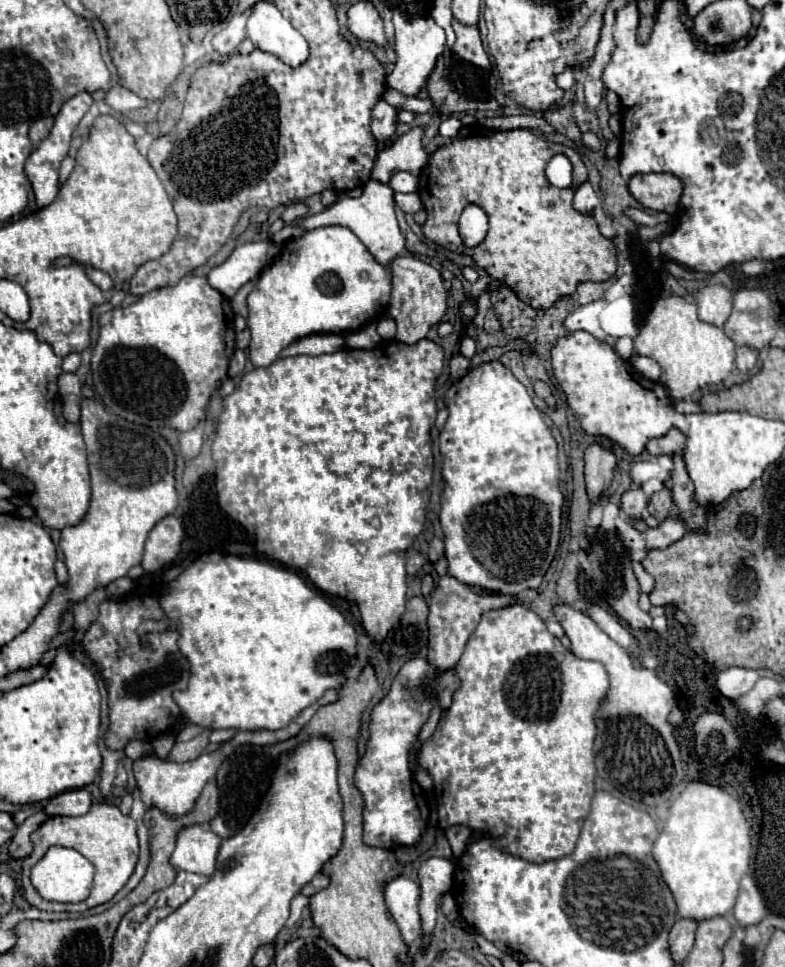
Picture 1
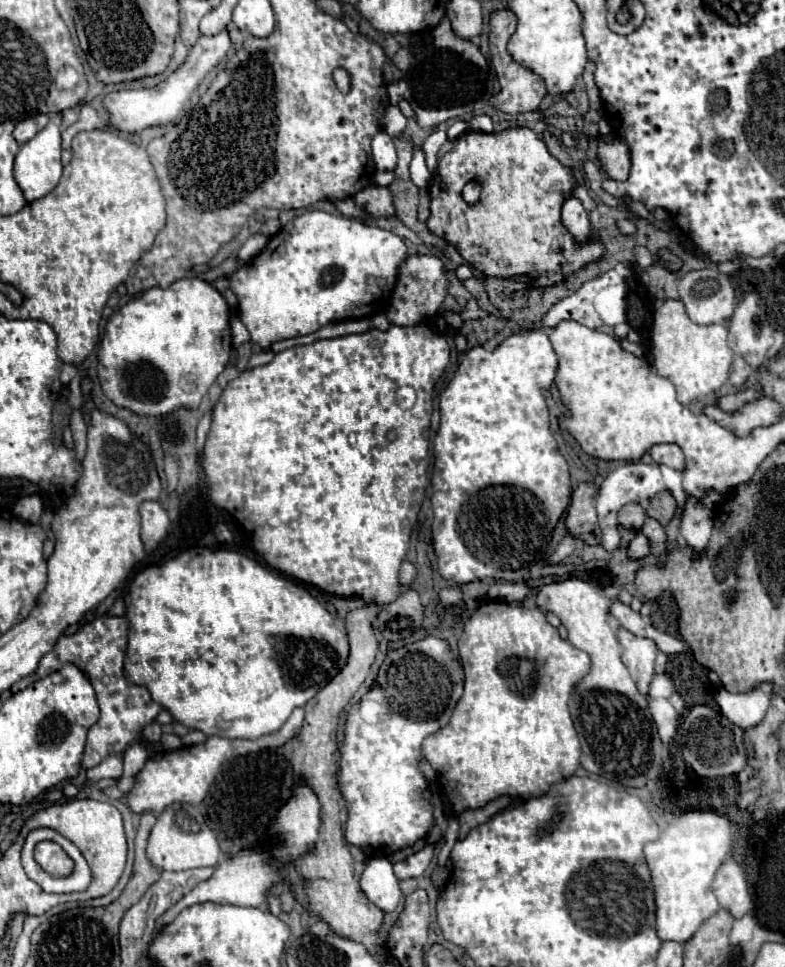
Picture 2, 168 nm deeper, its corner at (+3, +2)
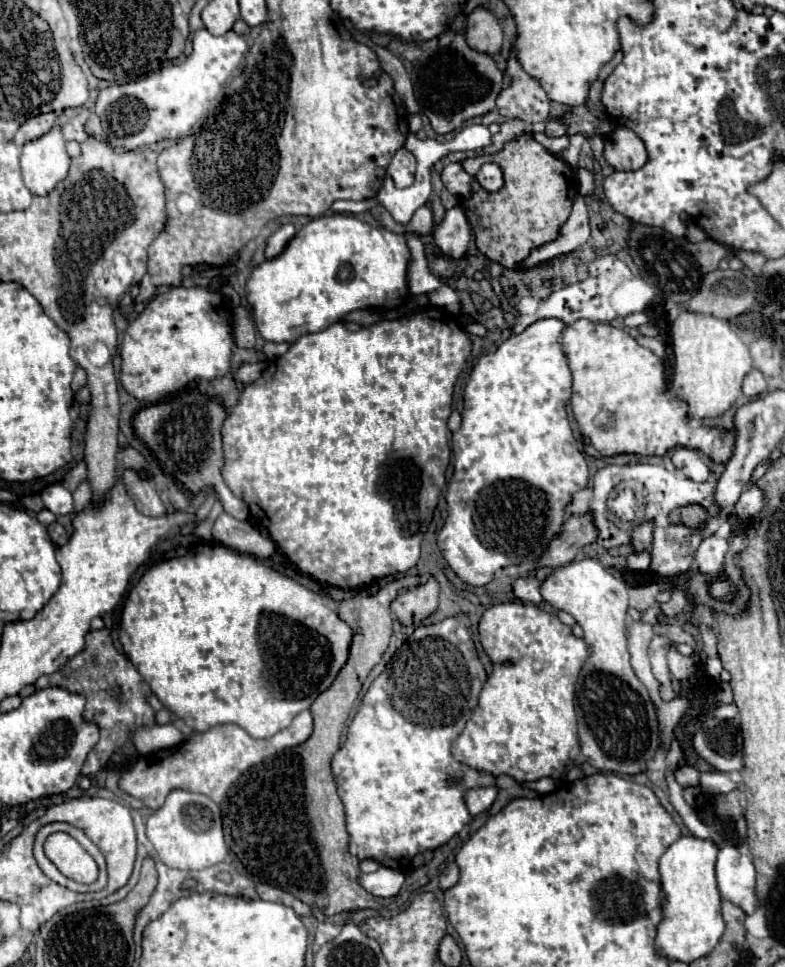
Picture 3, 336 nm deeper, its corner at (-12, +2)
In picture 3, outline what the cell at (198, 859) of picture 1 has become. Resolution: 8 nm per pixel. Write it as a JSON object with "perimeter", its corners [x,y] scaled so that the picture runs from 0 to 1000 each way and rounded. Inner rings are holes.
{"perimeter":[[[219,818],[211,830],[191,843],[186,851],[186,863],[194,870],[204,890],[219,899],[255,901],[278,895],[290,886],[290,876],[283,861],[280,835],[255,820]]]}

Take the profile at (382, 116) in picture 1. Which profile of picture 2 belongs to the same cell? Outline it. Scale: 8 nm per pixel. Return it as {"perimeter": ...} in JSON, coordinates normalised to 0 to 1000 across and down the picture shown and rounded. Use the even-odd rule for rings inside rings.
{"perimeter":[[[490,135],[478,140],[475,144],[475,164],[478,164],[480,177],[501,177],[506,173],[503,150],[501,150],[501,144]]]}

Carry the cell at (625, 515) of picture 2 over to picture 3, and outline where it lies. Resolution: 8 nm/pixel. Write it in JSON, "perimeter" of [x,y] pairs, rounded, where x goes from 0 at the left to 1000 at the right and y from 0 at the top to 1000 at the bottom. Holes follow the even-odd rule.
{"perimeter":[[[820,539],[820,541],[815,541],[815,543],[808,547],[808,551],[805,551],[808,570],[828,568],[828,564],[831,564],[831,547],[833,547],[833,541],[831,541],[831,539]]]}

